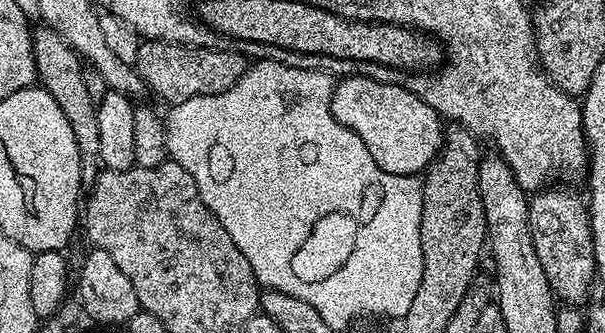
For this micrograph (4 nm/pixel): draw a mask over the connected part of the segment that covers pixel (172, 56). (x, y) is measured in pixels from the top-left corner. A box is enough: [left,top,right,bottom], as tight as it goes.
[133,40,249,104]

